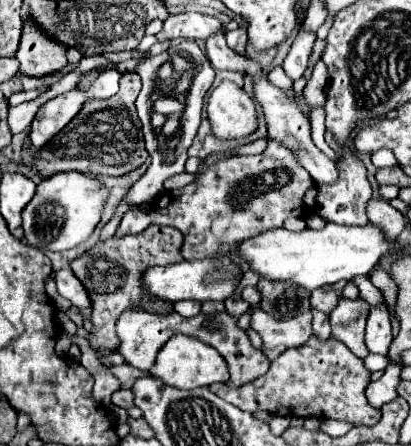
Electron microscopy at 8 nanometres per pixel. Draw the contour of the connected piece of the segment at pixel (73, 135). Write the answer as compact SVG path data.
M123 73L119 93L111 99L89 99L75 115L87 125L85 129L61 129L45 147L33 153L35 167L43 179L61 171L81 171L93 175L125 175L141 167L149 153L145 149L141 121L135 111L135 99L141 91L141 79L137 73Z

